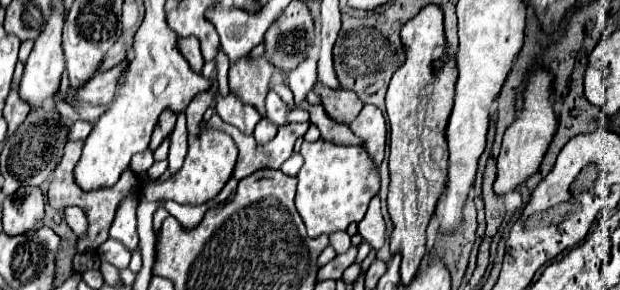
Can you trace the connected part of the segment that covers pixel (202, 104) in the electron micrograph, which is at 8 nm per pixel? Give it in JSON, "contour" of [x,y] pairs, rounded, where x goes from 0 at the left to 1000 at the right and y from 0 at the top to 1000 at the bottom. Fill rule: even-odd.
{"contour":[[[348,269],[342,276],[342,297],[335,314],[318,321],[318,334],[311,334],[302,369],[302,452],[305,452],[305,528],[298,541],[298,562],[292,576],[292,590],[269,617],[260,638],[237,638],[227,652],[227,693],[256,693],[256,686],[279,686],[292,707],[327,707],[337,686],[344,686],[360,638],[366,631],[366,617],[376,597],[376,576],[382,562],[382,500],[379,486],[347,445],[334,445],[324,452],[323,424],[326,400],[334,372],[344,355],[345,328],[352,310],[352,279]]]}

